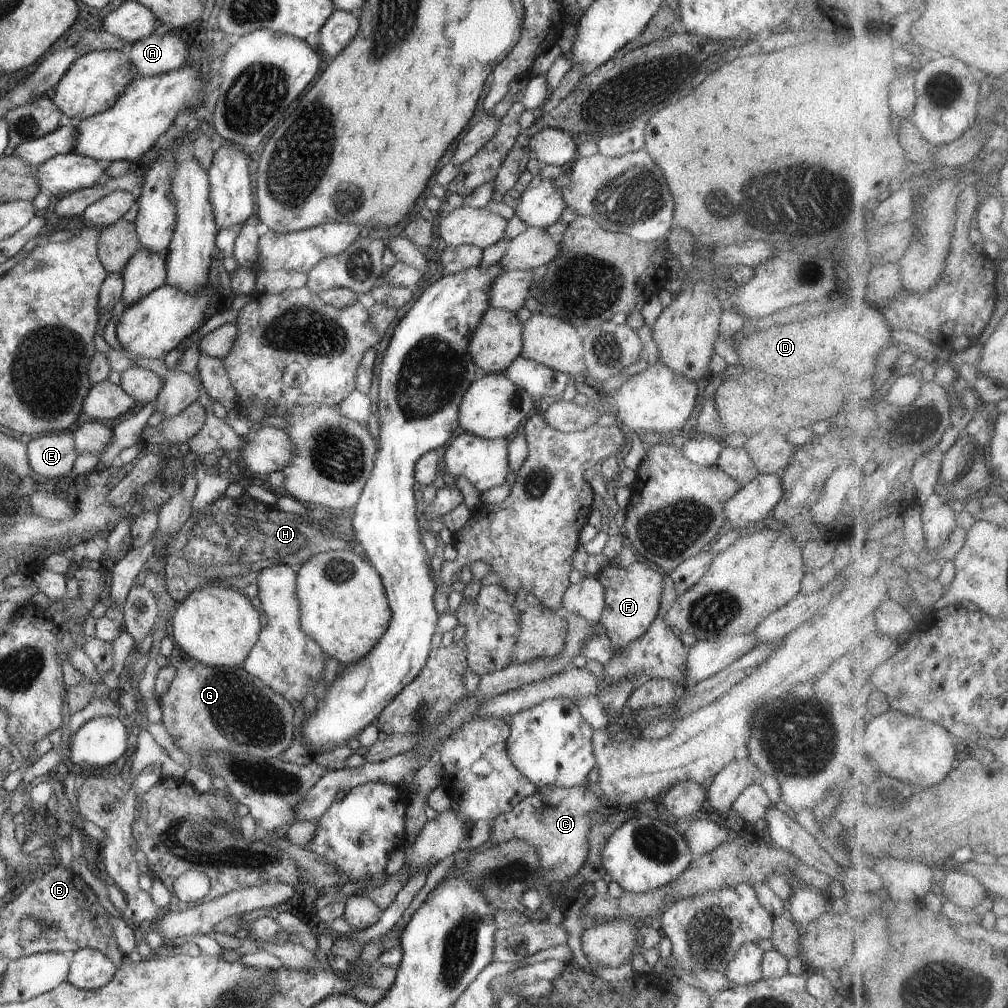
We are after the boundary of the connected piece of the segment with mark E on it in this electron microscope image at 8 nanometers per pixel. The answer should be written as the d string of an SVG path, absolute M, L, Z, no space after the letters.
M73 432L37 435L27 442L27 458L31 471L38 477L65 477L74 468L79 453Z

